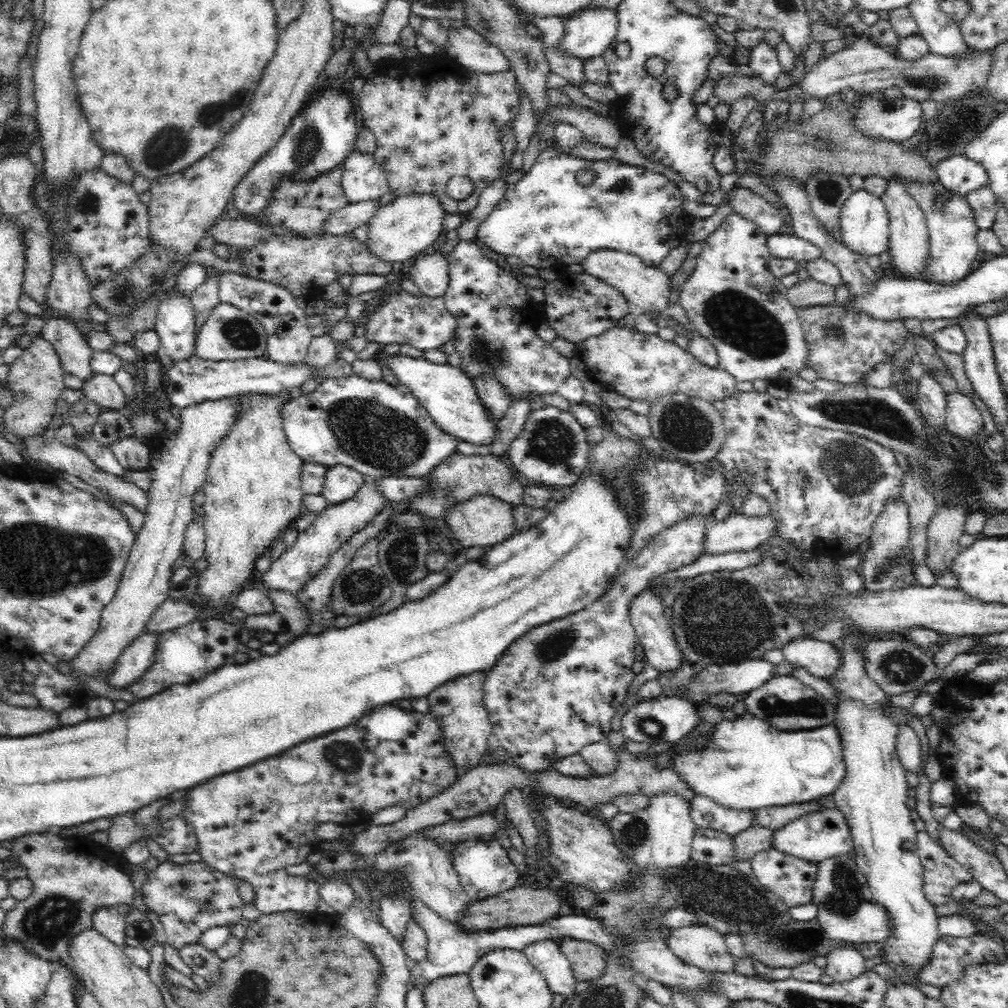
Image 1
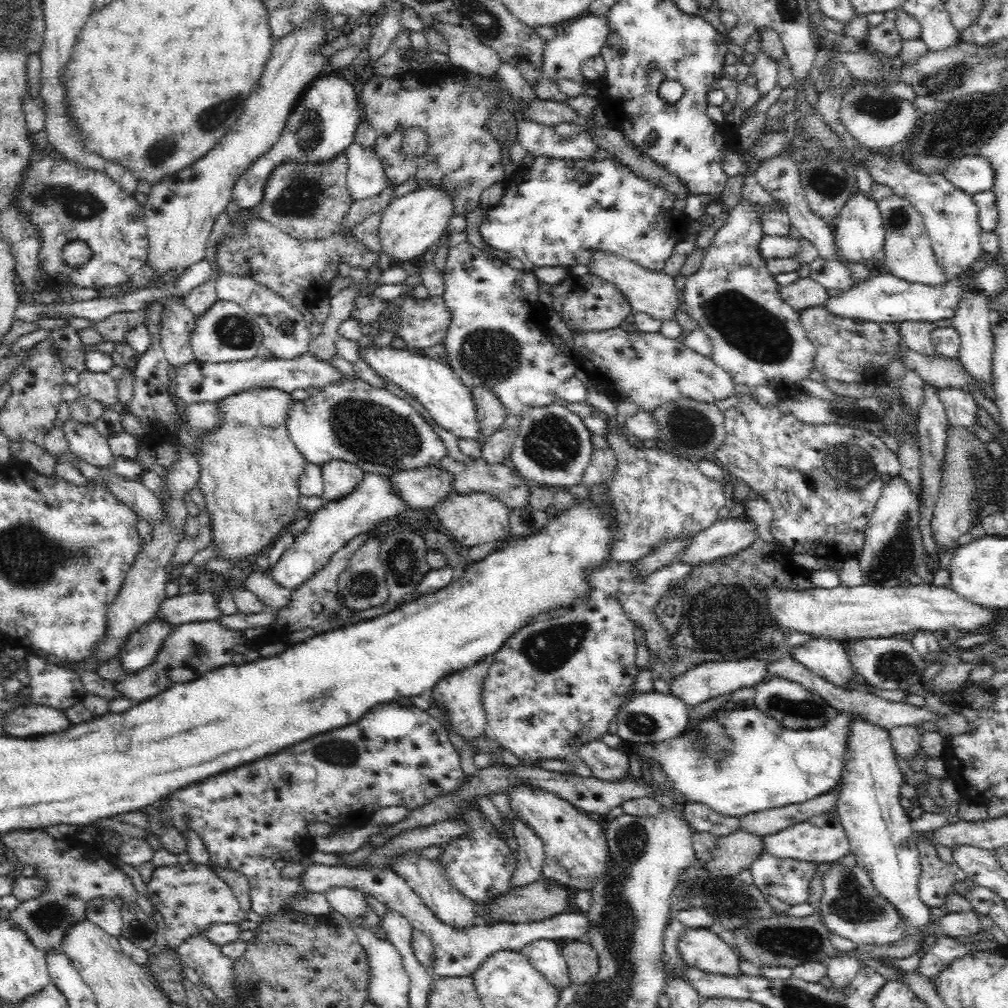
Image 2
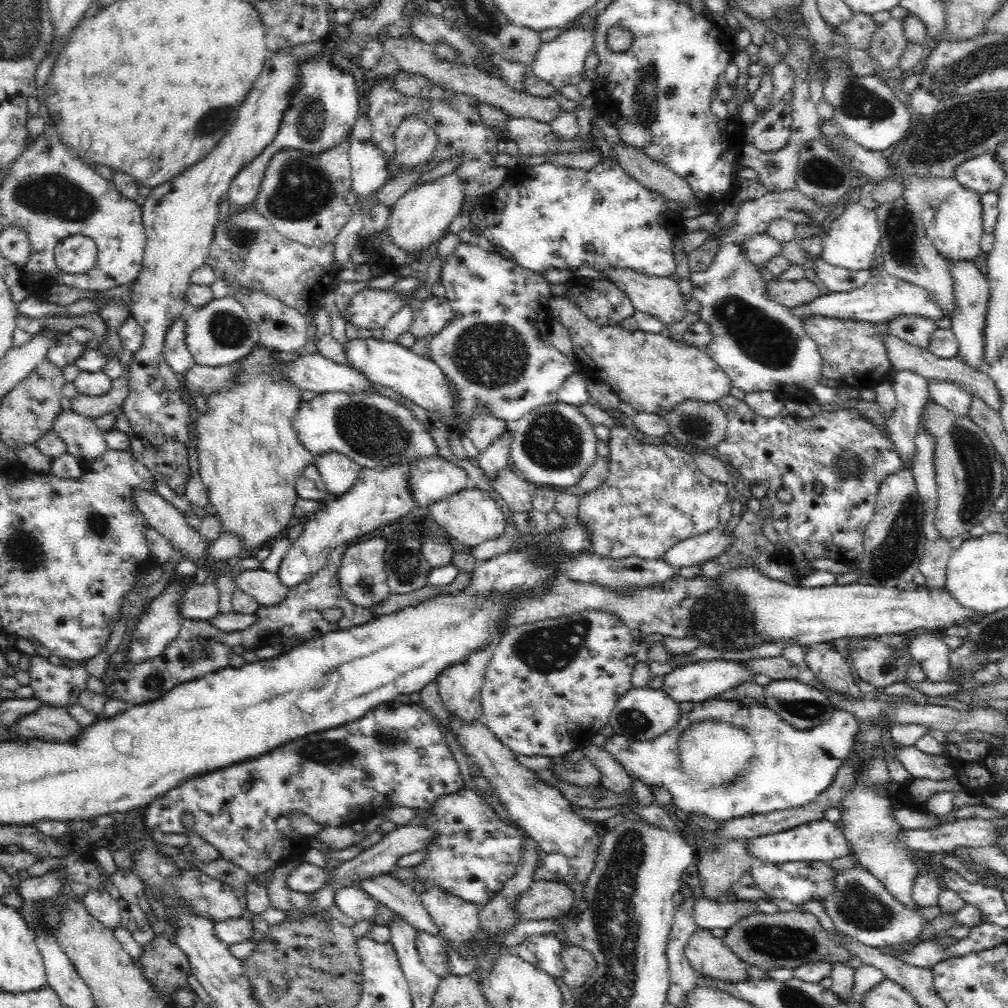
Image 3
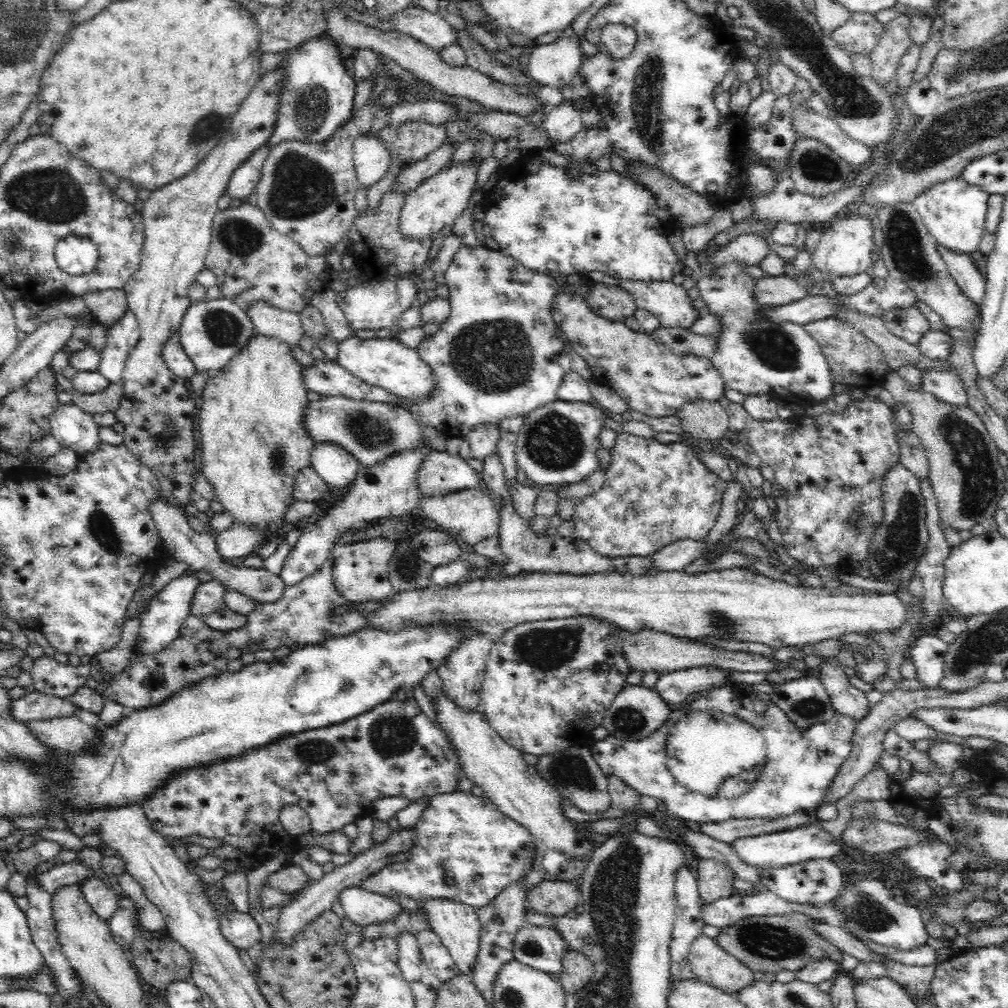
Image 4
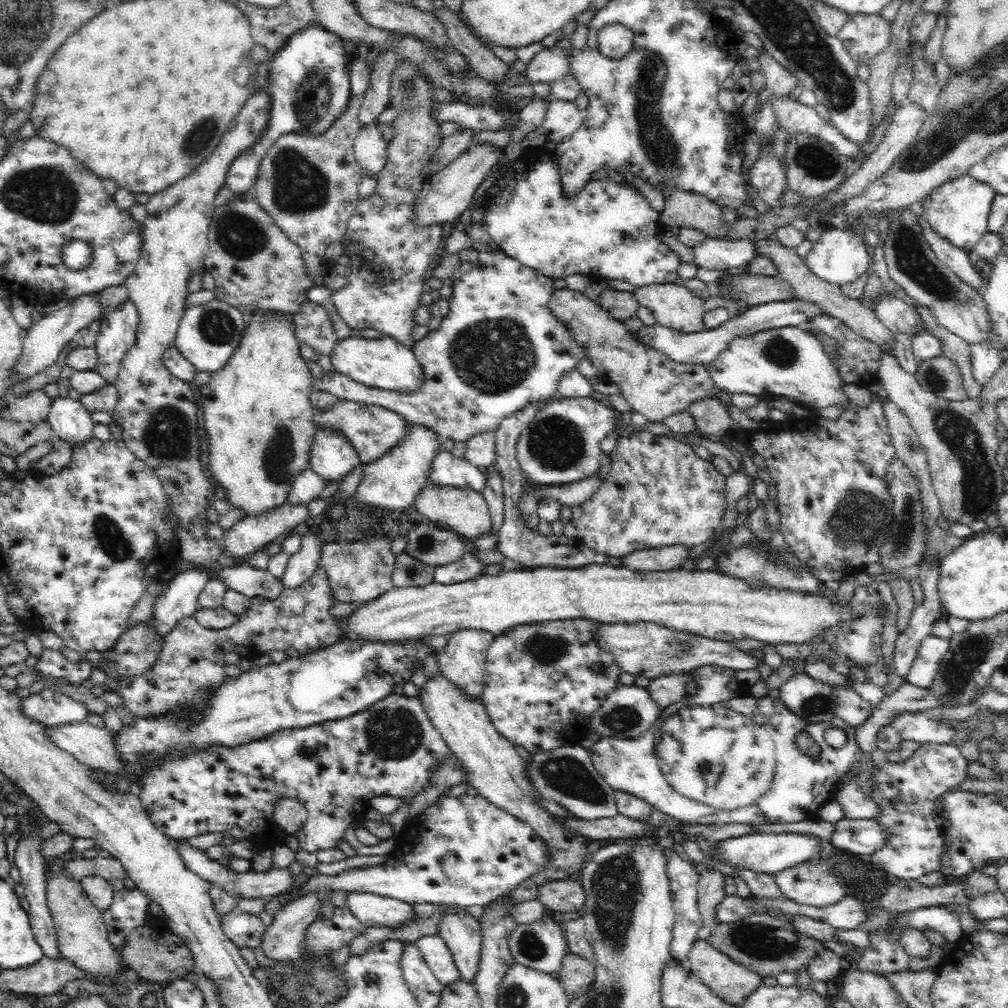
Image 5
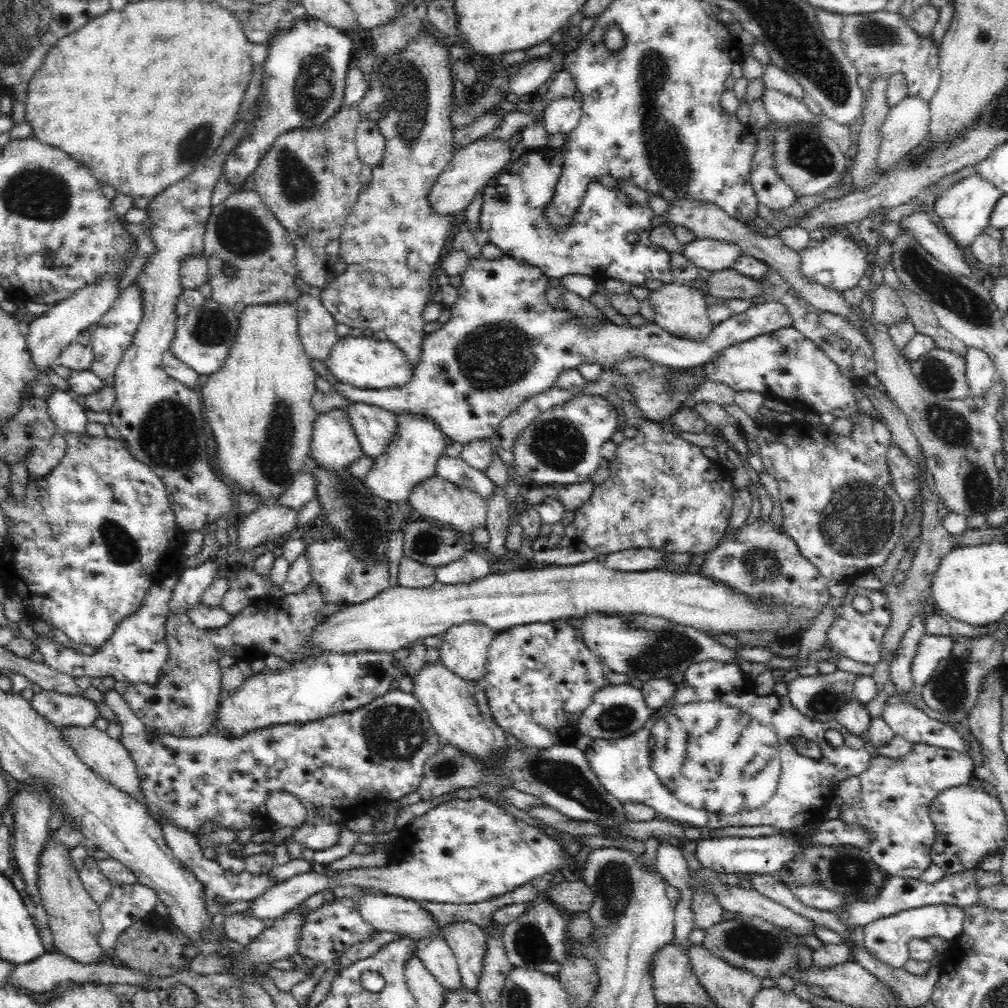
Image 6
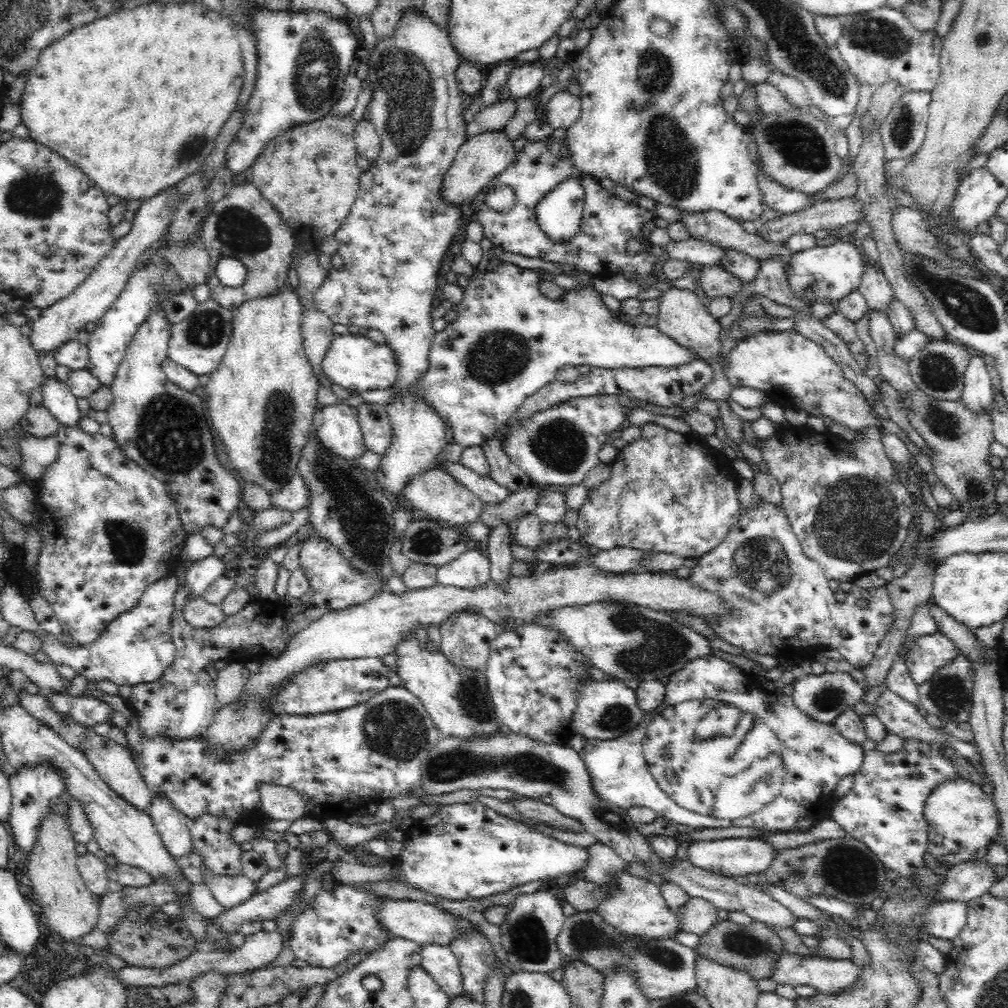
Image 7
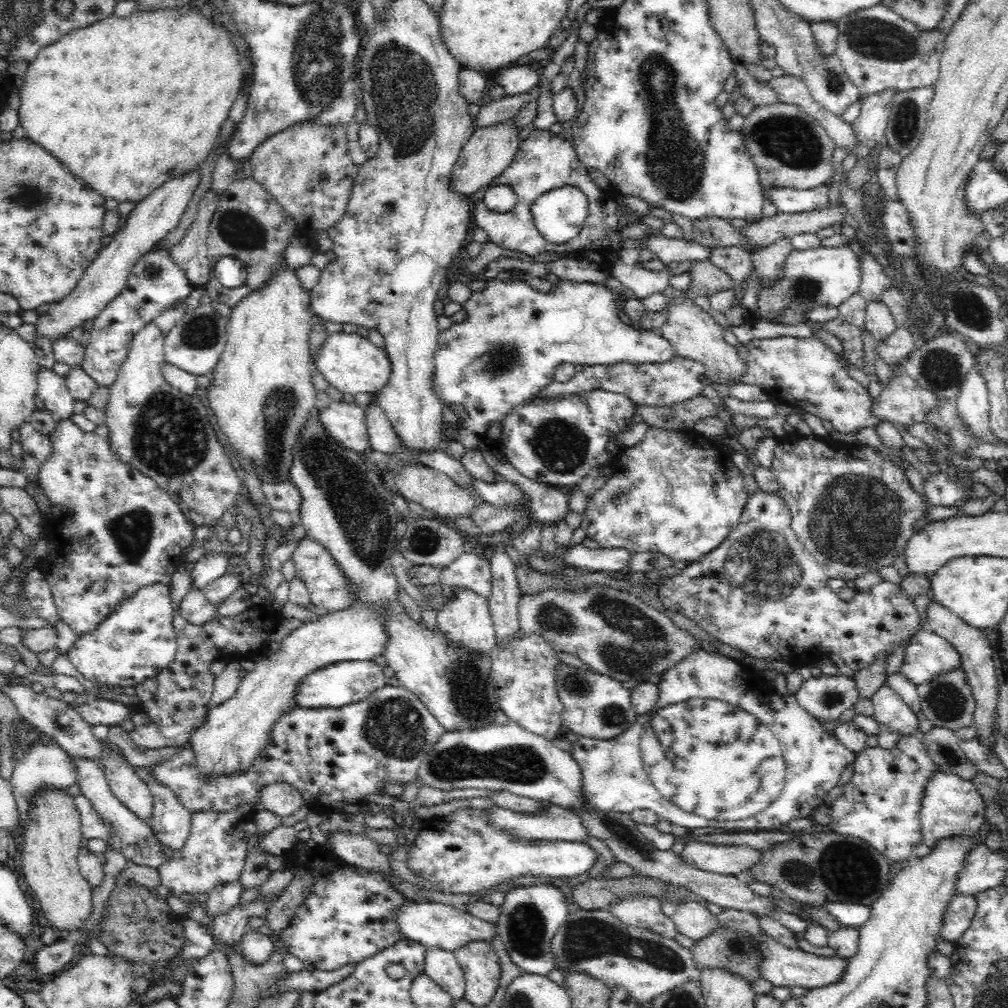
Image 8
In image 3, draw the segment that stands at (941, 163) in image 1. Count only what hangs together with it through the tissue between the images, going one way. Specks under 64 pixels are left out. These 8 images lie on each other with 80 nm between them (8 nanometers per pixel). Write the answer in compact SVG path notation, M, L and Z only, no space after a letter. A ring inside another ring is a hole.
M985 152L957 164L952 177L966 190L981 195L997 192L1003 181L1003 170L1000 162L993 158L992 153Z

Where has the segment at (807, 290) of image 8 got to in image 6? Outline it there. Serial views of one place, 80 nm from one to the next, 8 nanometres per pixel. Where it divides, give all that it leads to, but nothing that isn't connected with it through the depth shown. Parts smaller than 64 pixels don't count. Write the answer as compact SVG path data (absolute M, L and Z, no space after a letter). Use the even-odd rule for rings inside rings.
M832 234L832 236L824 237L818 246L802 250L801 255L800 267L806 277L816 279L818 283L838 291L843 292L847 288L858 285L860 279L869 274L866 267L868 257L856 236L846 237L842 234Z

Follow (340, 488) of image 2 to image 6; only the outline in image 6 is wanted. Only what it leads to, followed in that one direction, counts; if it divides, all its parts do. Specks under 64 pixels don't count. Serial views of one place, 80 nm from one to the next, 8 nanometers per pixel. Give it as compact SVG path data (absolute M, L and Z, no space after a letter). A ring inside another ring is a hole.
M339 408L319 414L313 427L309 460L330 473L348 470L361 454L360 445Z

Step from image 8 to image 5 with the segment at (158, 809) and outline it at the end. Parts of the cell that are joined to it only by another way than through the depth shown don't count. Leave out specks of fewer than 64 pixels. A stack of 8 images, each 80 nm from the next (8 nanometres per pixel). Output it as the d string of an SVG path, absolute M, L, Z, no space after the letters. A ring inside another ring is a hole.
M188 840L173 842L188 869L195 872L195 874L198 874L198 876L209 882L211 885L213 883L218 885L232 897L236 898L238 895L239 899L254 899L260 897L269 899L288 894L288 892L295 887L294 874L292 874L290 868L268 869L264 872L250 870L245 873L234 873L234 871L228 870L222 864L210 860L205 852L190 846Z

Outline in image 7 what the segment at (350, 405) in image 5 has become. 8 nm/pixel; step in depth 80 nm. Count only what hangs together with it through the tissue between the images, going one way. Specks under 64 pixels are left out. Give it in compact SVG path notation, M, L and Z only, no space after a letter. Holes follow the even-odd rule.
M363 403L355 408L356 419L366 448L382 456L390 446L393 430L387 408Z

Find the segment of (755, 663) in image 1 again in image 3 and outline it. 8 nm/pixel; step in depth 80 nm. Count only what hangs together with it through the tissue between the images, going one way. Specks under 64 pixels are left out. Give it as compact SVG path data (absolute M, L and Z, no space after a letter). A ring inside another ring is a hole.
M725 659L700 660L688 665L676 666L672 672L664 676L664 686L662 686L662 689L674 701L689 707L692 704L698 704L704 702L704 700L710 700L714 696L719 696L722 692L730 690L730 688L738 688L740 684L754 682L754 678L756 678L754 669L750 669L742 661Z

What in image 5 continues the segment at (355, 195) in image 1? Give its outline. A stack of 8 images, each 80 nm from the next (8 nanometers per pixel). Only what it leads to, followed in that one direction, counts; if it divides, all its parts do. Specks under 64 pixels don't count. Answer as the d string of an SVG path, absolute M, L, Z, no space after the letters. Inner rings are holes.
M376 121L361 126L355 139L354 156L359 164L361 176L375 178L386 166L388 145L382 138L381 129Z

